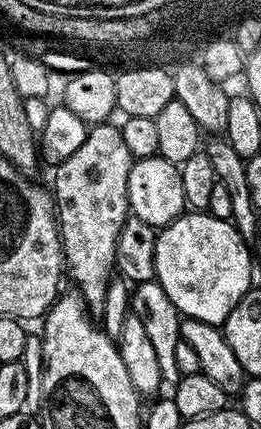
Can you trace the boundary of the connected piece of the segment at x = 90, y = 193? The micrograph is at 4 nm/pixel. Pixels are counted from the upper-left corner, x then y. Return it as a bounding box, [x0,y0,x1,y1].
[54,121,133,316]

